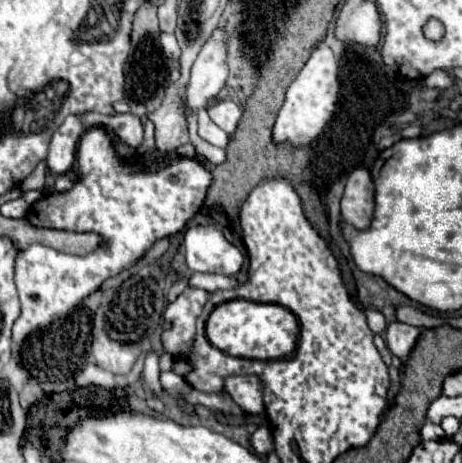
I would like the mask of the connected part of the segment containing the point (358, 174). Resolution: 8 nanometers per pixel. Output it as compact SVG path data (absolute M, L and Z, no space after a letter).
M366 169L350 173L342 197L342 215L356 229L368 229L374 209L374 183Z

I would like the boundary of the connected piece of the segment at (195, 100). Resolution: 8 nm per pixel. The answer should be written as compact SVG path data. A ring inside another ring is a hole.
M216 29L192 65L190 83L186 89L188 109L194 113L208 109L210 99L220 93L226 77L226 35L222 29Z

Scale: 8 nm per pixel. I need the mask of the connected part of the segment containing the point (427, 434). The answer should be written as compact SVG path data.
M426 421L426 423L424 423L424 427L422 427L420 435L422 435L422 439L424 439L424 441L430 441L430 439L444 439L444 437L446 437L446 435L444 435L444 431L442 431L442 427L440 427L440 425L436 425L436 423L430 423L430 421Z

